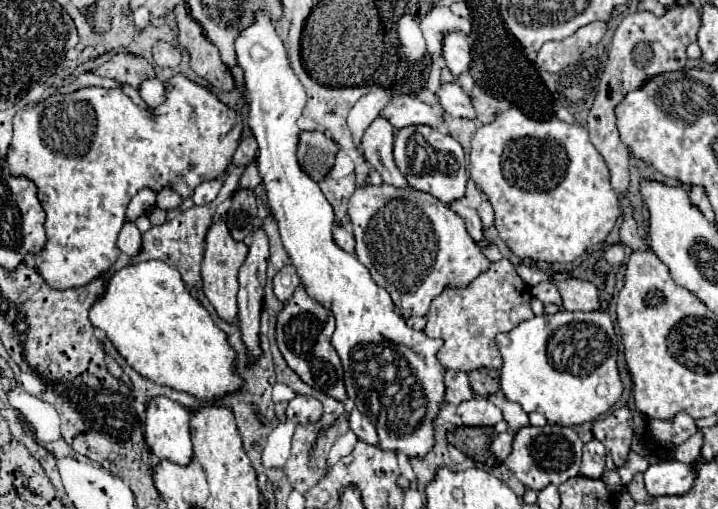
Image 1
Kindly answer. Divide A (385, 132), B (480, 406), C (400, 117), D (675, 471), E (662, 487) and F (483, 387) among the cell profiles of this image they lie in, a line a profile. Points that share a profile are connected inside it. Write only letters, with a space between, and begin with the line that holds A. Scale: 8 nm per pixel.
A
B
C
D E
F

